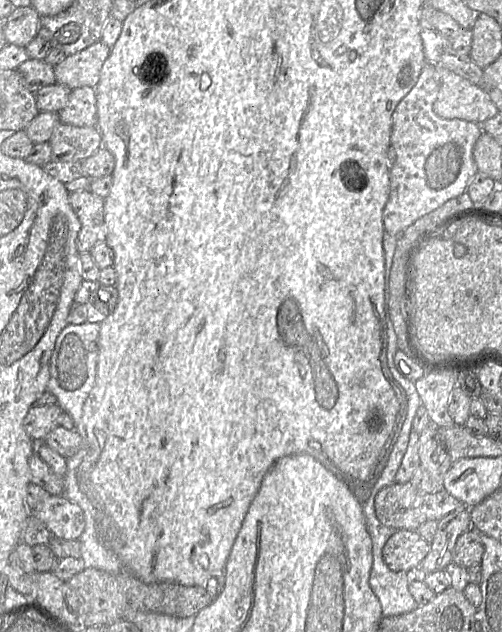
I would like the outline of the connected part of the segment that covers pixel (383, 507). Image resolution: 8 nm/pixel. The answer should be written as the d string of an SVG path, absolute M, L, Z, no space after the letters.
M409 481L382 488L375 497L375 514L384 525L395 530L417 531L428 520L440 521L457 509L467 508L461 501L442 490L436 493L419 492Z

